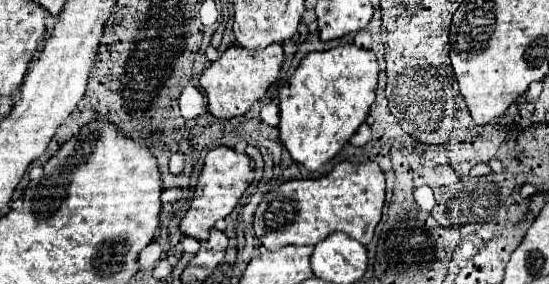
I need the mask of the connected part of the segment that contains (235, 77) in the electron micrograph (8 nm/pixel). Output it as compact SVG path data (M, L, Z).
M271 44L265 50L245 50L243 46L229 46L219 60L211 62L209 68L203 70L199 78L199 86L207 96L207 108L215 118L233 118L245 114L249 106L263 98L267 88L277 80L279 68L283 62L281 44Z

